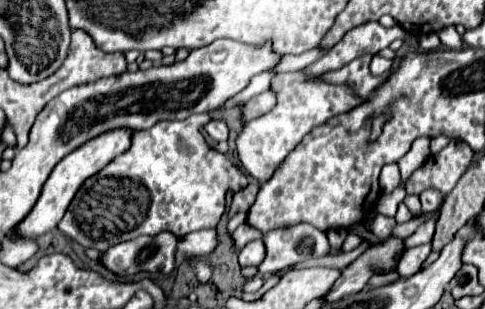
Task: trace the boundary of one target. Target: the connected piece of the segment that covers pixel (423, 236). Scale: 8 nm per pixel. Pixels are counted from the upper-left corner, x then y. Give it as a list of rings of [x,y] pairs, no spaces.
[[[429,220],[429,222],[421,224],[419,230],[417,230],[413,236],[409,236],[409,246],[417,246],[417,244],[431,242],[433,232],[435,232],[435,220]]]

